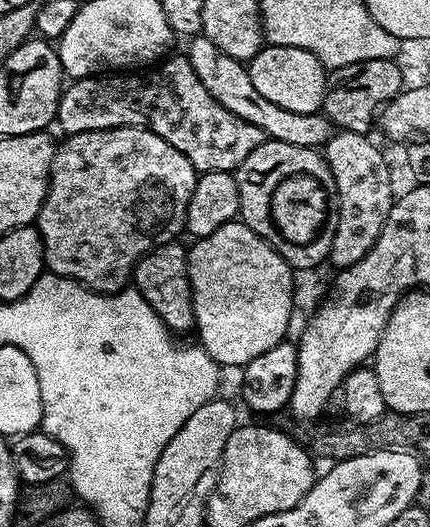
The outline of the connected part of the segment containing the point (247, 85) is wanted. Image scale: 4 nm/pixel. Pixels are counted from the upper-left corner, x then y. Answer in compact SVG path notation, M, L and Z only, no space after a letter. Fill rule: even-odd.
M201 34L191 37L189 44L192 45L186 49L188 61L190 66L194 66L194 74L198 74L202 86L206 86L206 90L210 90L210 98L214 98L214 102L226 106L226 110L230 110L230 114L258 126L258 130L262 130L267 139L290 142L290 146L319 149L332 136L333 126L328 117L320 112L294 114L294 110L282 110L282 106L274 106L274 102L262 98L262 94L258 94L258 90L254 90L254 82L250 82L245 61L230 58L230 54L226 54L221 48L214 46L214 42L210 42L210 38Z

